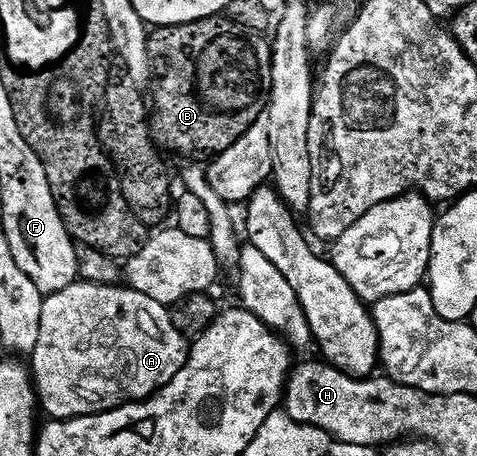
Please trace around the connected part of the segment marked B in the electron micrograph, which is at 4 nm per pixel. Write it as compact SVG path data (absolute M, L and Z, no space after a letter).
M227 17L200 19L174 27L158 27L149 37L152 126L162 144L181 155L212 157L231 149L257 119L266 114L271 85L273 48L264 34L248 31Z

